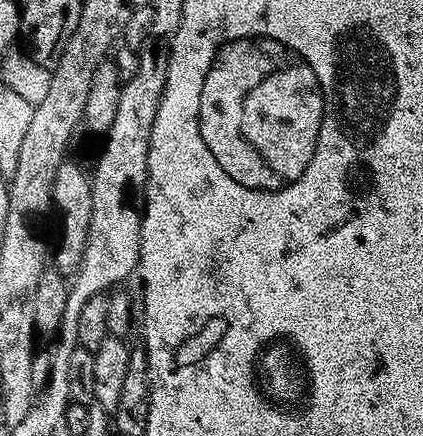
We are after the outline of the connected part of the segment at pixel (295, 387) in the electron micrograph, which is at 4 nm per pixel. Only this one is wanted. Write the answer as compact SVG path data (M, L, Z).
M281 330L281 334L273 334L273 338L265 338L265 342L253 350L249 382L253 382L257 398L261 398L269 410L277 410L277 414L301 418L301 414L309 414L309 406L313 406L313 370L309 370L309 358L305 358L305 350L297 346L297 338L289 338L285 330Z

